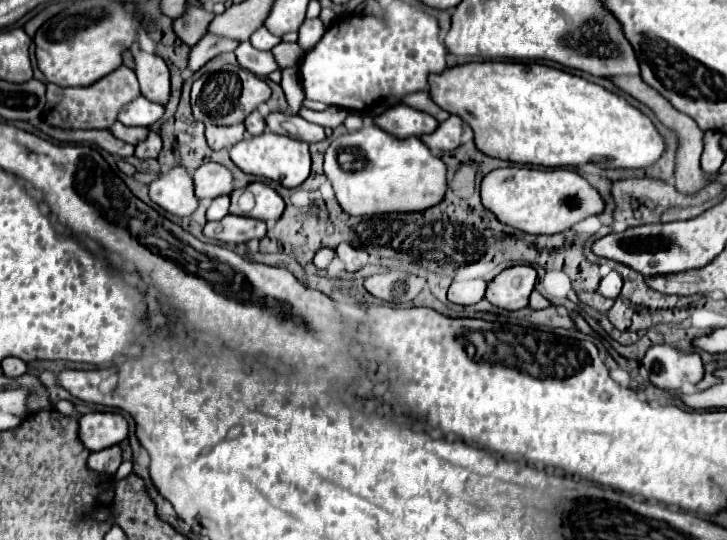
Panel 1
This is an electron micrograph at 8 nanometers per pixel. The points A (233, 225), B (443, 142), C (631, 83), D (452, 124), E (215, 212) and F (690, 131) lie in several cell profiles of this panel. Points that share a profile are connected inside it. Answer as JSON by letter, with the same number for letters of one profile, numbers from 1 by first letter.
{"A":1,"B":2,"C":3,"D":2,"E":4,"F":3}

